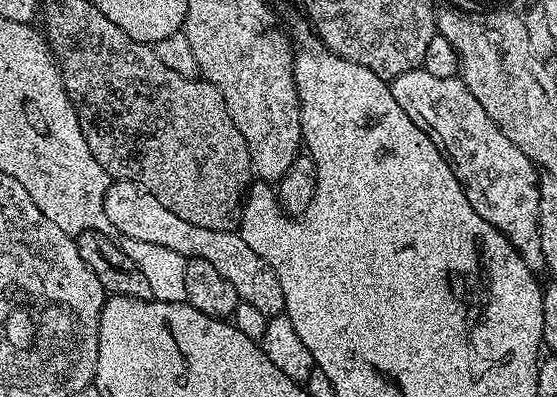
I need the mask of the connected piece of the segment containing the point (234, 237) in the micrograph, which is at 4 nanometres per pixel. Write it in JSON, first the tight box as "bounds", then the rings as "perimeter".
{"bounds":[104,180,284,318],"perimeter":[[[112,180],[109,183],[104,198],[104,209],[106,218],[110,218],[113,229],[117,233],[120,231],[121,237],[138,242],[154,242],[154,246],[166,246],[166,250],[174,250],[179,256],[185,258],[206,258],[206,262],[211,262],[218,269],[218,274],[222,274],[222,278],[226,278],[226,282],[230,282],[230,286],[234,286],[241,301],[251,304],[269,318],[283,313],[284,295],[282,286],[278,286],[278,278],[274,274],[274,270],[270,270],[266,261],[258,258],[258,254],[254,254],[254,250],[250,250],[250,246],[246,246],[246,242],[242,242],[239,231],[206,230],[206,226],[194,226],[194,222],[185,222],[184,219],[178,218],[178,214],[170,214],[170,210],[166,210],[166,206],[162,206],[162,202],[158,202],[158,198],[154,198],[154,194],[144,191],[129,180]]]}

